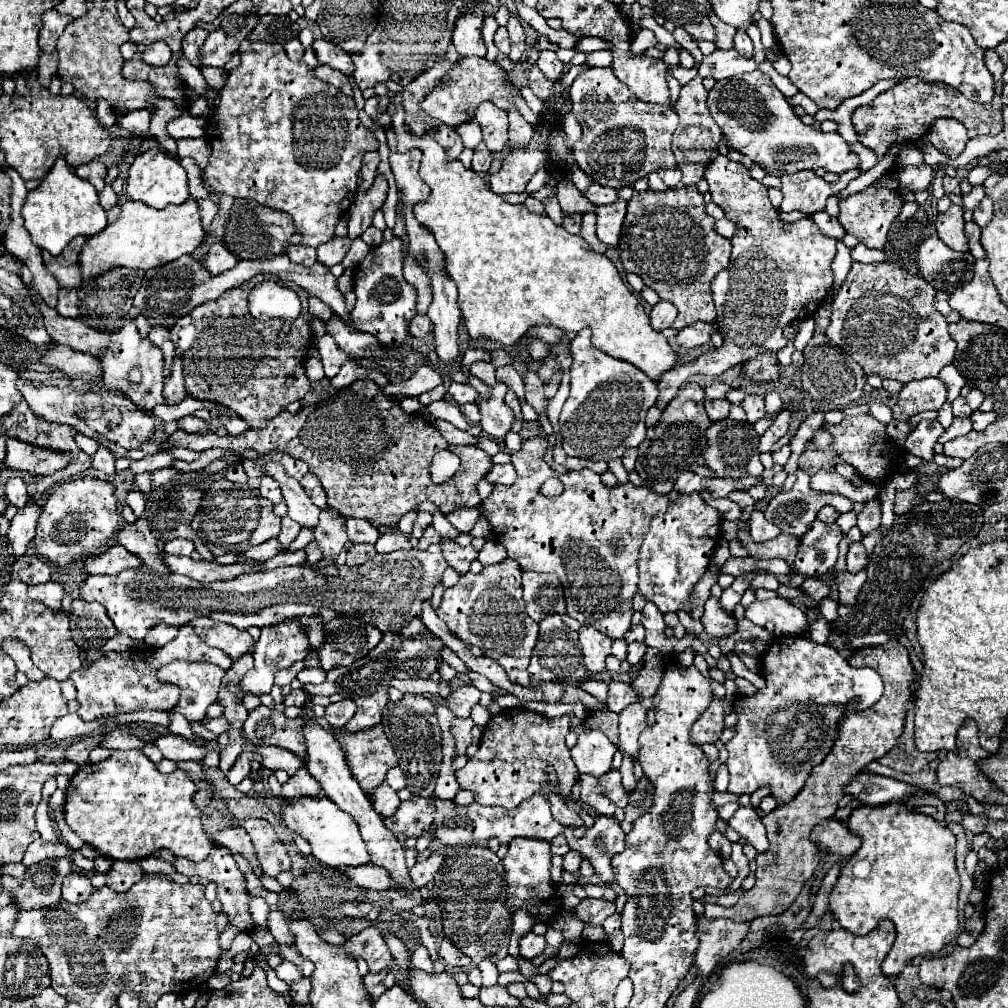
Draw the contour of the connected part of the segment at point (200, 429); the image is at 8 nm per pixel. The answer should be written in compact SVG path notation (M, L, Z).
M183 416L181 420L177 420L179 422L179 428L181 430L185 430L185 432L189 432L189 434L209 434L211 432L211 428L209 428L209 422L205 422L205 420L201 420L201 418L197 418L197 416Z

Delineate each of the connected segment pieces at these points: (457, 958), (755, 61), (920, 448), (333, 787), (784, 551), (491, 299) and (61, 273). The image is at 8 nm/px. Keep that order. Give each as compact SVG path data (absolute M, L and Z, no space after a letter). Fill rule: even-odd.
M449 938L441 940L441 944L439 944L439 956L451 968L469 968L471 966L471 958L465 956L463 952L459 952L459 948Z
M756 23L751 24L747 34L752 36L754 45L751 60L739 58L739 54L735 54L735 50L715 50L713 54L705 56L703 62L699 64L699 76L701 78L713 76L715 80L723 80L723 78L733 78L733 76L743 74L743 72L757 70L757 66L765 59L765 51L761 43L761 33Z
M921 420L917 424L917 428L905 440L905 448L907 448L907 452L921 456L923 460L931 460L935 454L933 446L943 432L945 432L945 428L941 426L939 420Z
M307 696L305 706L301 708L303 712L303 736L305 736L305 744L307 744L307 770L313 774L313 778L321 784L323 794L327 798L331 798L341 810L345 810L347 814L353 816L353 820L359 824L361 836L367 844L367 850L371 854L371 862L377 866L387 868L391 874L395 874L395 878L399 878L399 890L409 892L413 888L413 882L409 880L409 870L405 866L405 850L401 846L401 842L385 828L383 820L379 818L379 814L375 812L371 798L363 792L363 788L359 786L359 782L353 778L347 762L345 762L345 752L341 750L341 744L335 740L335 736L331 732L325 732L317 720L313 718L313 702L311 696Z
M739 522L739 536L737 536L737 540L743 544L743 548L749 552L749 556L753 556L753 558L781 558L789 566L795 560L797 546L799 546L799 538L795 538L791 534L779 534L777 538L773 538L769 542L757 544L749 536L747 522Z
M397 106L391 126L397 132L397 142L403 152L411 148L423 152L419 170L423 182L431 188L431 196L427 202L417 204L413 212L419 222L435 234L437 244L445 254L445 268L457 282L457 302L471 338L485 336L503 346L513 346L531 326L555 326L567 334L577 334L589 326L593 330L595 348L613 358L631 362L653 380L659 380L667 370L679 364L679 354L669 344L669 338L649 326L649 316L645 314L641 300L627 288L615 264L605 254L593 252L581 236L569 234L549 216L533 214L521 204L507 204L473 170L467 170L459 160L447 160L443 148L439 148L433 138L407 132L403 124L403 106Z
M79 236L73 238L67 246L67 250L63 250L63 254L59 256L51 256L47 252L43 252L43 262L47 266L47 270L57 278L61 288L79 288L83 282L81 276L81 264L79 264L79 252L83 248L87 238Z

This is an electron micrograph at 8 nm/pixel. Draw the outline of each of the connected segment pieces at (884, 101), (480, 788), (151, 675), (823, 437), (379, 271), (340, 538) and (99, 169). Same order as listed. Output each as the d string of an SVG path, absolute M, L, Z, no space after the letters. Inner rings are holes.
M995 50L985 52L985 64L995 78L995 98L989 104L969 102L967 98L963 98L963 94L959 94L959 90L953 90L943 82L925 82L917 76L905 78L897 86L875 96L875 100L871 104L859 106L853 112L853 124L861 136L861 142L865 146L869 146L871 150L875 150L877 156L881 158L893 142L917 142L919 138L923 138L927 134L927 130L931 128L931 124L943 116L961 120L969 132L969 138L975 138L981 134L999 134L999 130L1003 130L1003 120L1001 120L1003 80L1001 80L1001 74L1003 74L1005 66L1003 66L1001 58L995 54Z
M509 708L509 710L501 710L497 716L493 716L489 720L489 724L483 728L483 736L479 742L479 750L475 752L475 756L471 756L467 760L467 764L455 772L457 782L471 790L475 794L475 802L485 804L485 806L503 806L507 810L519 806L519 802L531 798L535 792L543 792L551 804L551 812L553 817L565 827L574 829L575 826L581 826L583 820L581 816L574 810L569 809L565 799L570 795L572 787L577 783L578 771L573 764L571 752L565 744L565 736L569 732L569 716L559 716L559 718L545 718L537 712L531 712L527 708ZM553 764L557 768L557 783L551 781L545 776L545 766Z
M183 624L177 628L177 636L159 650L131 650L131 652L107 652L91 666L81 666L71 674L71 680L77 688L77 714L83 720L93 720L99 714L113 712L131 712L131 710L173 710L179 700L179 688L175 684L161 682L157 678L157 670L165 664L181 660L181 662L213 662L221 668L229 668L233 662L219 648L207 646L191 624Z
M817 428L815 434L813 434L813 438L811 438L809 442L811 442L815 448L827 448L827 446L833 442L833 436L831 436L827 430Z
M393 238L391 242L381 242L371 248L365 256L363 264L355 270L355 294L357 302L351 312L351 326L361 332L373 334L383 346L401 346L407 338L407 322L417 314L417 290L403 278L403 262L405 248L401 238Z
M323 510L323 518L319 520L319 526L315 526L313 534L319 544L319 550L323 552L323 558L337 560L339 552L347 542L343 516L333 516L327 510Z
M93 160L93 162L89 162L87 166L77 168L77 170L75 170L75 174L77 174L79 178L83 178L83 180L91 182L91 184L95 186L95 190L97 190L97 192L101 192L101 190L103 190L103 186L105 186L107 168L105 168L105 164L103 164L103 162Z

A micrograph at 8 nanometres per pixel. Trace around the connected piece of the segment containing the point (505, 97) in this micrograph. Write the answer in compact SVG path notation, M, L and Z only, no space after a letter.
M463 56L459 62L455 62L455 66L449 70L449 74L423 98L421 108L431 118L437 118L447 126L459 126L463 122L469 122L469 118L475 116L475 108L485 100L493 102L501 110L509 110L511 106L515 106L527 118L529 124L533 124L537 118L523 102L519 90L511 88L509 80L501 72L501 68L497 64L489 64L485 58L475 58L475 56Z

